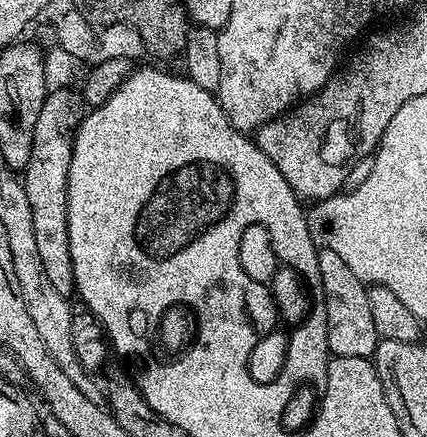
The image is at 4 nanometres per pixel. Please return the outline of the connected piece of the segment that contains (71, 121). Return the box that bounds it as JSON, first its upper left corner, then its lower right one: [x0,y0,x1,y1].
[21,88,84,298]

